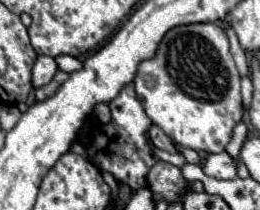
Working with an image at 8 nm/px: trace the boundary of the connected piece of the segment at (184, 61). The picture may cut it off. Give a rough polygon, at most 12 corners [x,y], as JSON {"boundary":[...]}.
{"boundary":[[215,22],[171,28],[133,86],[183,148],[223,152],[243,118]]}

